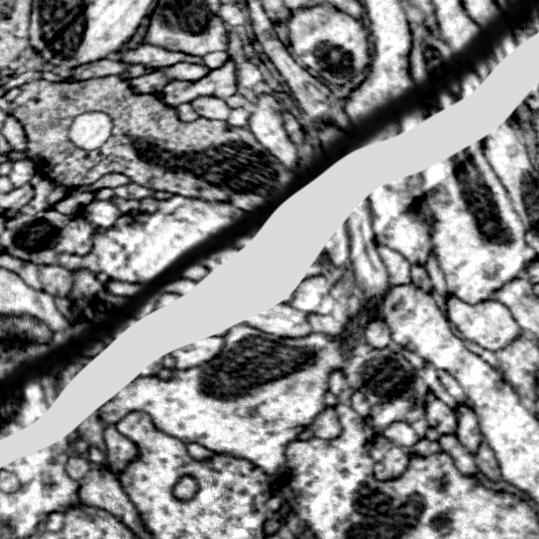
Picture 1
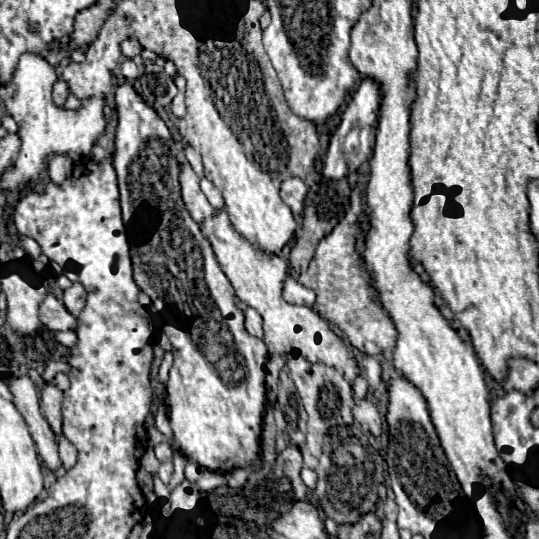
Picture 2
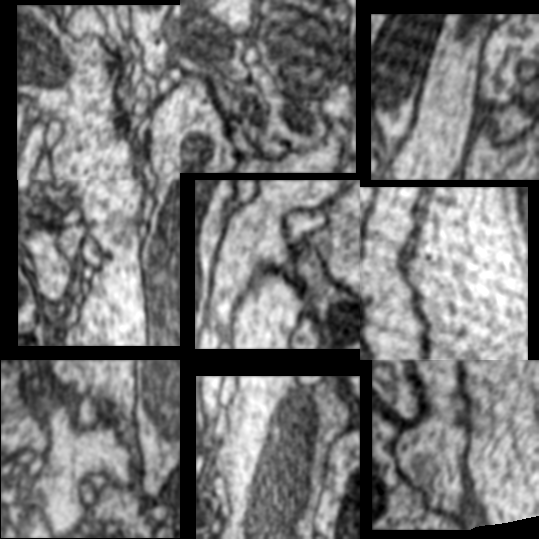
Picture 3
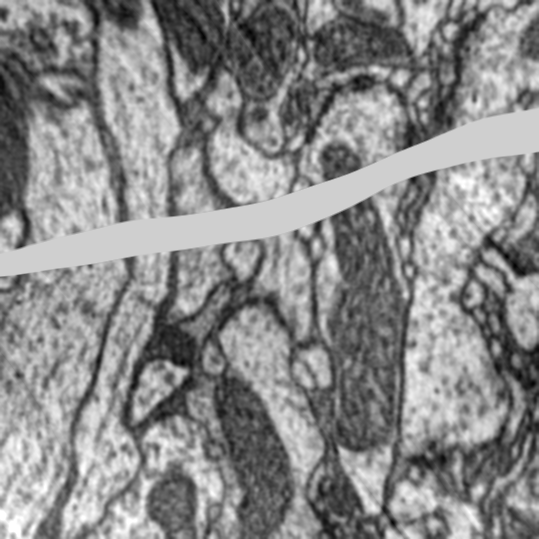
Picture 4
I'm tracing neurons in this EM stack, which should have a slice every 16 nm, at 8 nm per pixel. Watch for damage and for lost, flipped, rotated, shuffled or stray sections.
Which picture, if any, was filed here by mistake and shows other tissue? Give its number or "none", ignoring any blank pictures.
1

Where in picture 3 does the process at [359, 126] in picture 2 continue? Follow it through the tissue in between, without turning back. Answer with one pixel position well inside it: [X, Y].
[386, 371]

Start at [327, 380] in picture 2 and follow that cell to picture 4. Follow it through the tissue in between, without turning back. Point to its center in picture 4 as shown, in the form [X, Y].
[262, 122]

